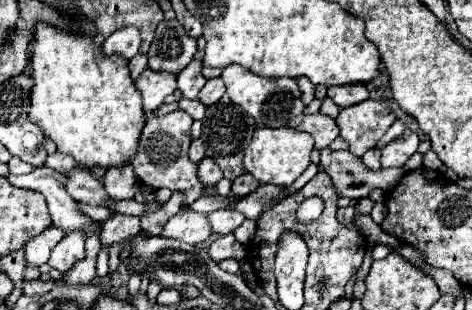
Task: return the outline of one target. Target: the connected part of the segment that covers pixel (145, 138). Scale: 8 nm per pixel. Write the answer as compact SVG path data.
M174 110L168 114L160 114L160 116L148 116L146 126L140 136L138 154L132 160L134 172L138 174L138 178L144 184L150 184L152 188L166 186L172 192L182 190L186 194L184 204L192 204L204 188L204 184L198 182L198 178L196 178L196 164L192 164L188 158L188 148L192 142L190 126L192 126L192 116L182 110Z

